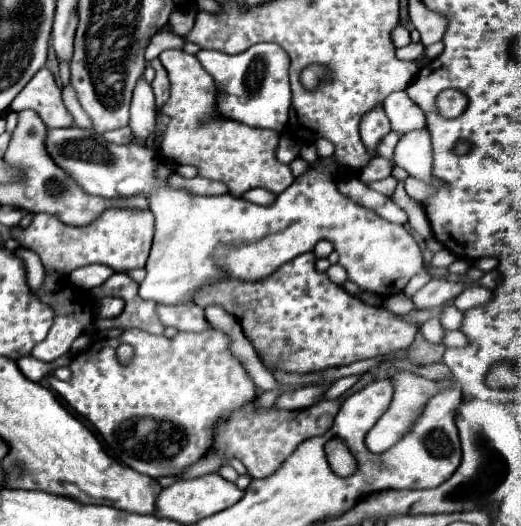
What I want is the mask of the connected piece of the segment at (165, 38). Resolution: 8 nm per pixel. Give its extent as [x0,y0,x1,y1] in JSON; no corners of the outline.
[145,30,185,62]

